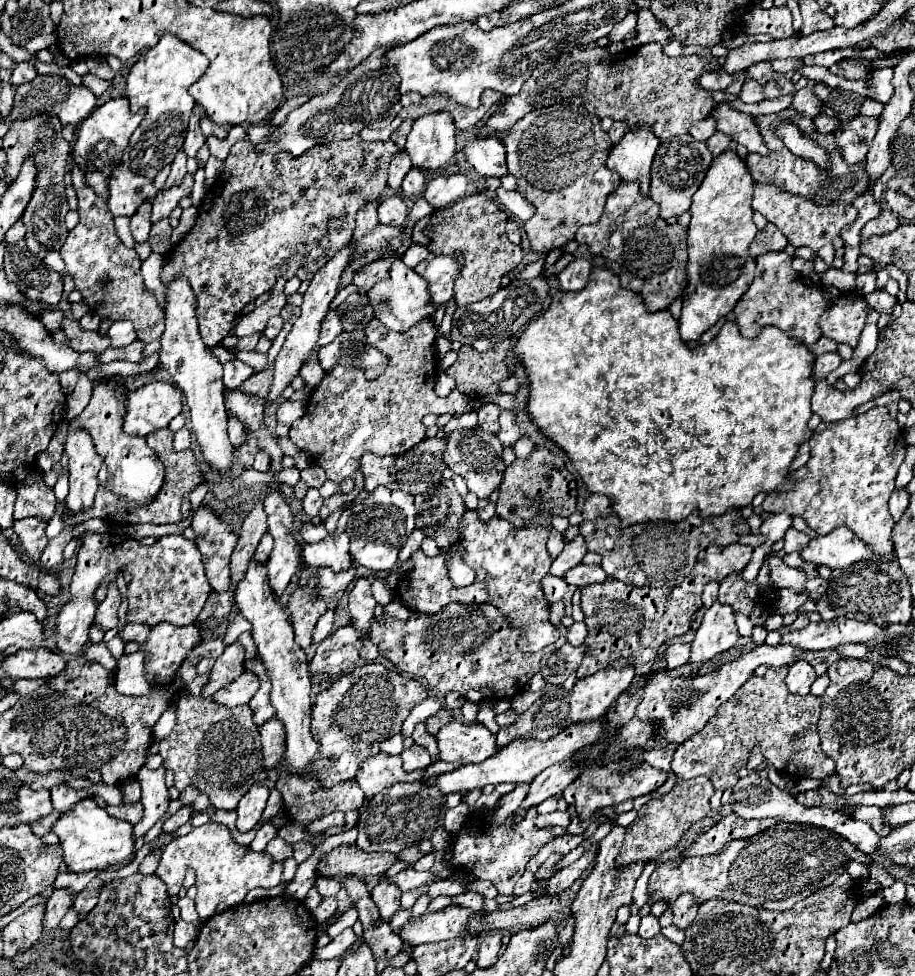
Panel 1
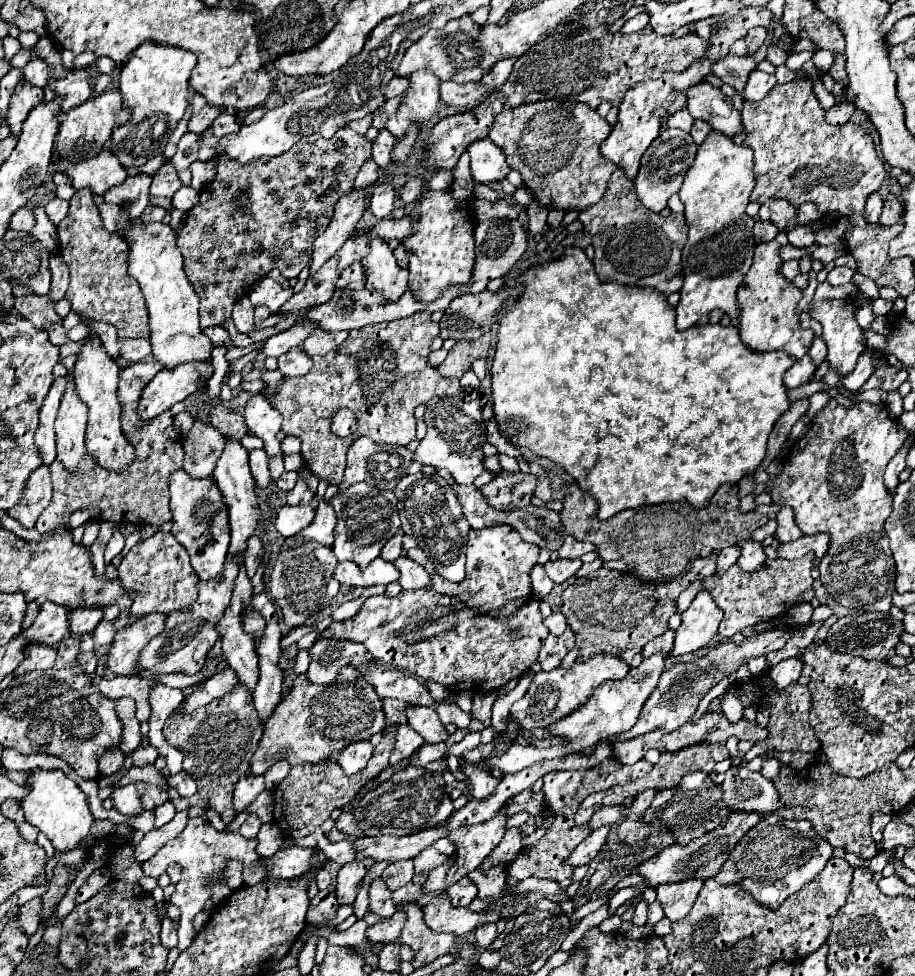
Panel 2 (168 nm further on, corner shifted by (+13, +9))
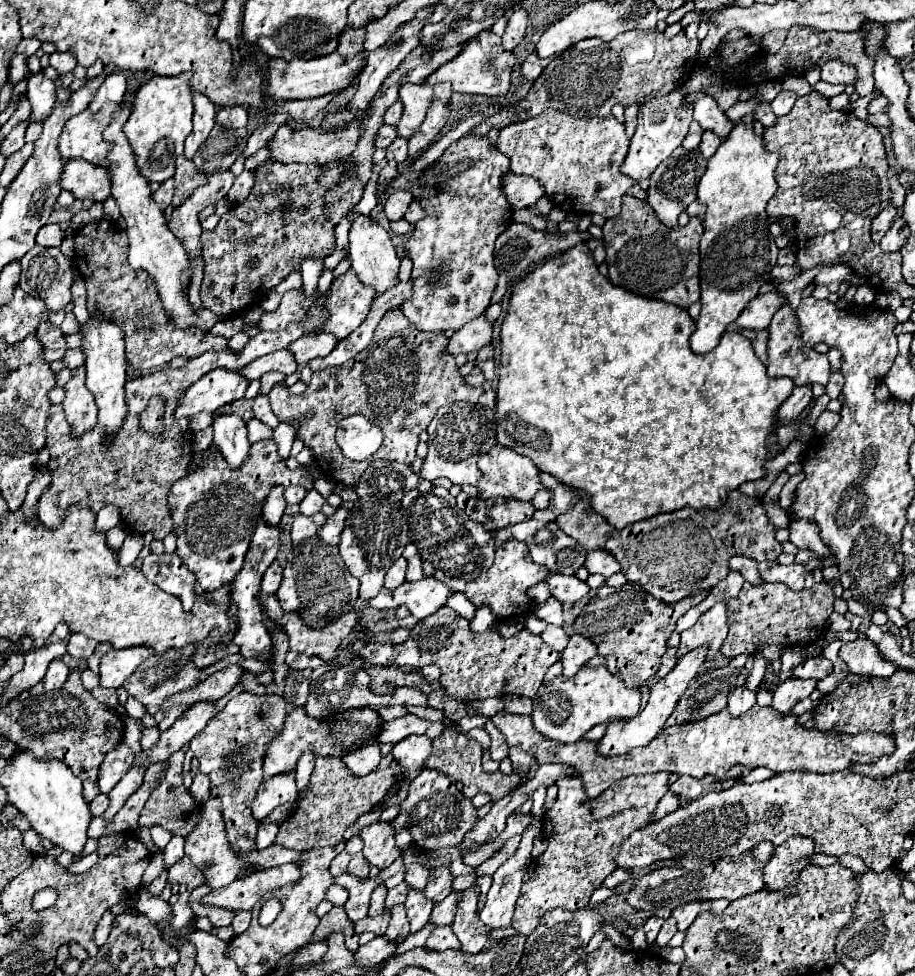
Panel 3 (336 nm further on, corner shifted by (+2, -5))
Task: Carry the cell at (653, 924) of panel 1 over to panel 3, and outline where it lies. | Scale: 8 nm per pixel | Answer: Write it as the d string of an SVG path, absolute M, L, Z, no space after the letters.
M653 915L653 917L649 917L649 919L647 919L647 923L645 923L643 931L645 931L645 935L647 935L647 941L649 941L649 943L655 943L655 937L657 937L657 933L659 933L661 925L663 925L663 919L661 919L661 917L657 917L657 915Z

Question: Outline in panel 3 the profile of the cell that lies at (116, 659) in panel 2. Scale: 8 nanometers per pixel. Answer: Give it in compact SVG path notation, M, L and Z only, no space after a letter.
M127 647L127 649L111 649L101 659L101 687L119 689L123 681L143 663L143 659L151 657L153 651L147 651L147 647Z

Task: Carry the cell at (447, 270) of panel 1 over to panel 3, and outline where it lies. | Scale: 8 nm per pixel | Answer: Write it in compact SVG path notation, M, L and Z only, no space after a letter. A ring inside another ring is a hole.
M469 135L451 145L429 171L441 175L457 161L467 161L469 167L455 177L441 179L435 195L419 201L425 217L405 243L405 255L413 261L413 295L401 303L401 311L423 331L459 331L459 327L487 311L499 279L493 263L495 239L513 221L513 207L503 193L509 157L493 147L487 137ZM435 265L441 265L441 271Z

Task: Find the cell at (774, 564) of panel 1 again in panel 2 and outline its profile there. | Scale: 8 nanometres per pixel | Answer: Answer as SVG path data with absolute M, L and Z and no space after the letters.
M742 541L738 543L742 547L742 555L738 557L738 565L744 571L758 571L764 567L766 563L766 553L764 553L764 545L758 541Z

